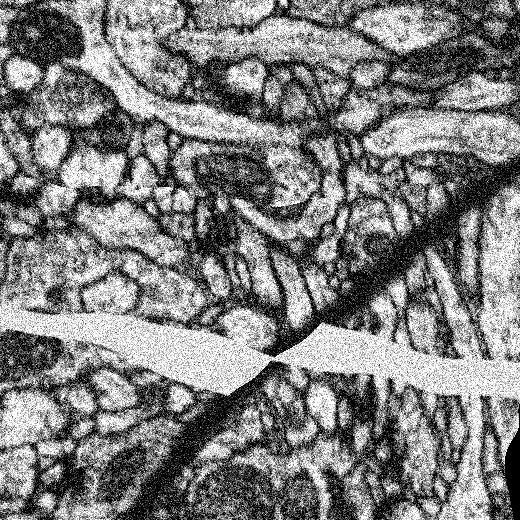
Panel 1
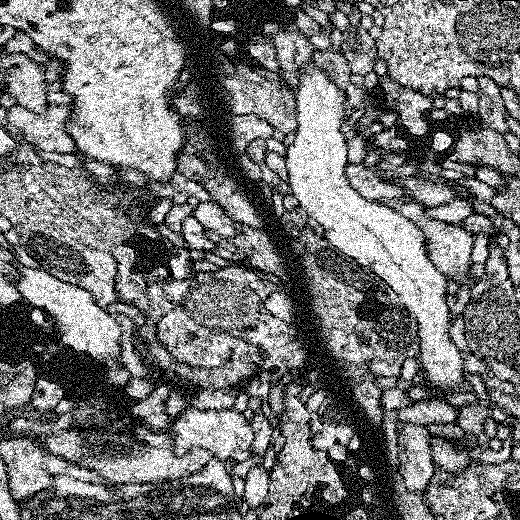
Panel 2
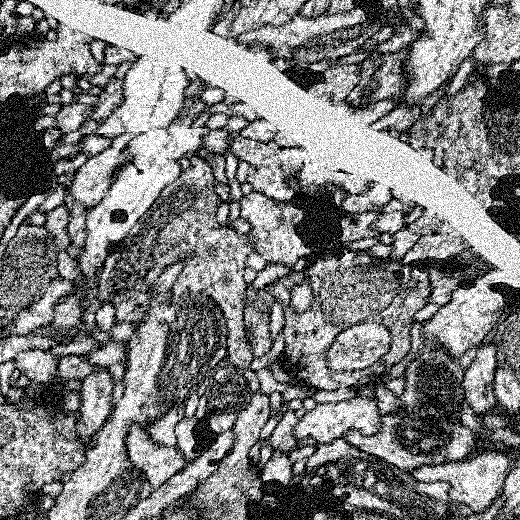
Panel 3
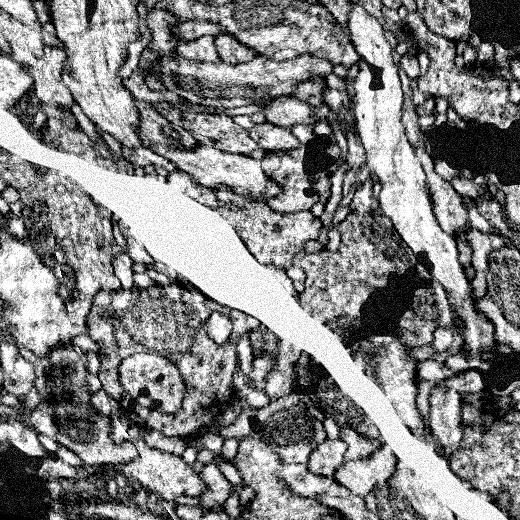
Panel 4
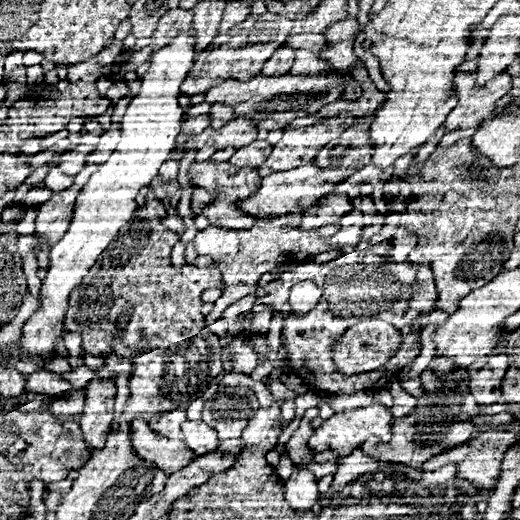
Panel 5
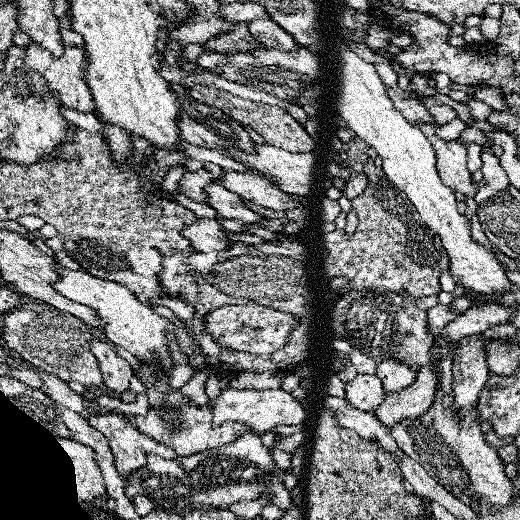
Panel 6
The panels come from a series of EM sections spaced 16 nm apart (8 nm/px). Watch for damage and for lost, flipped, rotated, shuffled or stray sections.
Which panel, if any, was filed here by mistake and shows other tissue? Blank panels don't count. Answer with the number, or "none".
1

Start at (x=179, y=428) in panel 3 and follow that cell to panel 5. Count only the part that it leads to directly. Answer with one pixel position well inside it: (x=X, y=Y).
(x=199, y=437)

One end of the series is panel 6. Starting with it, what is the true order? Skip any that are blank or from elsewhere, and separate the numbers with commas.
6, 2, 5, 4, 3

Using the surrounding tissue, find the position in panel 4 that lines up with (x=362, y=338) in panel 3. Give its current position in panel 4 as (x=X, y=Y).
(x=146, y=370)

